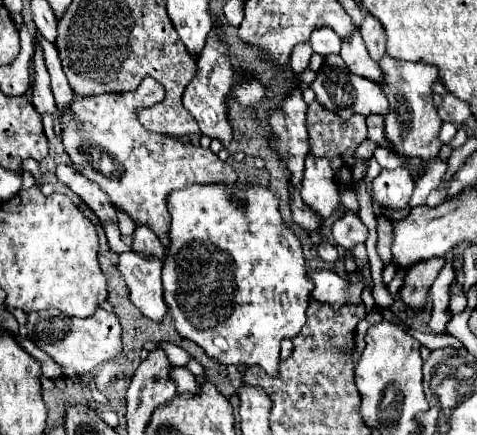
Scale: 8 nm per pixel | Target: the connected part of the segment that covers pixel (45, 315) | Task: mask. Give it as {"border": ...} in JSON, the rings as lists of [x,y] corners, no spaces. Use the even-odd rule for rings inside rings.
{"border":[[[98,309],[94,315],[86,319],[66,317],[58,311],[38,311],[26,315],[26,329],[28,339],[48,353],[66,375],[82,375],[90,373],[96,365],[114,359],[122,351],[122,329],[120,321],[114,313]]]}

